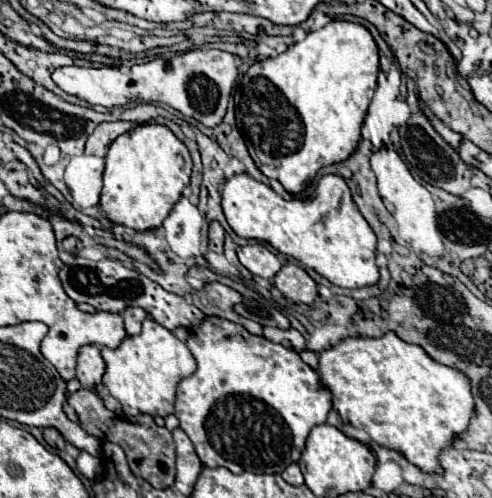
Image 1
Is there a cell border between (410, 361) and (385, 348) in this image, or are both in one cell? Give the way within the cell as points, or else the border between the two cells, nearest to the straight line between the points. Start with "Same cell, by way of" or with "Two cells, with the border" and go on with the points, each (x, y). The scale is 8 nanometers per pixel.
Same cell, by way of (397, 346)

